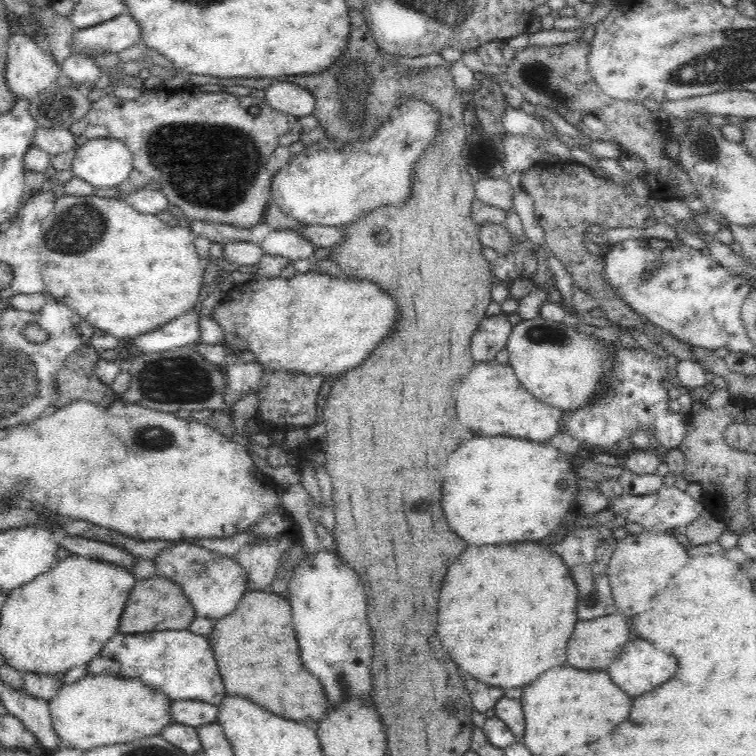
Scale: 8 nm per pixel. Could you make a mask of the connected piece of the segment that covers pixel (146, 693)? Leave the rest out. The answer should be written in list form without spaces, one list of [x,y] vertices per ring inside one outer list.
[[[86,675],[78,682],[63,685],[49,700],[48,708],[61,746],[87,751],[158,735],[171,723],[168,713],[170,702],[162,692],[146,687],[138,678]]]

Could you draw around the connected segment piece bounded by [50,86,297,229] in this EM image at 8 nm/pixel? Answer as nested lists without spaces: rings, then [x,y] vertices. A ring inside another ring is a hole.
[[[187,87],[177,94],[162,88],[144,91],[137,99],[122,100],[116,95],[106,95],[91,104],[88,114],[70,126],[75,148],[51,156],[50,163],[58,172],[72,168],[76,150],[96,138],[120,140],[133,155],[133,166],[150,181],[160,185],[170,204],[182,209],[190,220],[208,224],[230,224],[250,229],[264,223],[264,210],[272,198],[271,179],[266,165],[279,146],[280,136],[297,130],[297,117],[272,108],[264,99],[239,96],[226,92],[200,92]],[[250,107],[259,107],[259,115],[252,115]]]

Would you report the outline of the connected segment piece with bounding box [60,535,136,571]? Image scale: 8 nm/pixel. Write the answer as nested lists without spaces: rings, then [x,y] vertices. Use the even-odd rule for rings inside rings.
[[[67,535],[60,544],[68,548],[71,554],[115,564],[132,571],[136,559],[126,550],[96,540]]]

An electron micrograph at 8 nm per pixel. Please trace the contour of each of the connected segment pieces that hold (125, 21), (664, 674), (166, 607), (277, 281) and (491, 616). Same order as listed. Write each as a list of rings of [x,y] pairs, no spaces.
[[[124,12],[106,22],[75,29],[70,36],[70,45],[72,53],[94,58],[106,52],[118,53],[126,50],[140,39],[138,23]]]
[[[634,640],[624,646],[607,673],[628,696],[640,696],[672,678],[676,668],[674,656],[656,650],[648,640]]]
[[[167,578],[137,580],[130,590],[128,600],[121,612],[118,632],[133,634],[151,631],[164,631],[170,628],[186,629],[194,620],[195,610],[180,585]]]
[[[312,270],[304,274],[296,273],[293,278],[264,278],[264,280],[254,280],[249,277],[236,279],[231,288],[225,292],[221,292],[220,300],[215,305],[206,306],[207,315],[215,320],[222,328],[223,338],[222,345],[226,350],[230,348],[232,352],[251,352],[255,358],[254,362],[258,363],[264,371],[280,371],[287,373],[304,373],[307,375],[338,374],[338,372],[346,372],[348,368],[354,368],[356,364],[360,364],[360,360],[364,360],[380,342],[384,336],[388,336],[392,332],[392,328],[396,326],[398,320],[398,304],[392,300],[392,296],[388,296],[386,292],[382,292],[380,288],[376,288],[376,284],[366,282],[366,280],[346,280],[343,276],[332,277],[327,274],[317,273]]]
[[[532,542],[468,546],[450,566],[438,602],[438,634],[448,656],[489,688],[524,688],[542,672],[567,664],[567,645],[579,622],[576,583],[566,563],[547,544]]]

